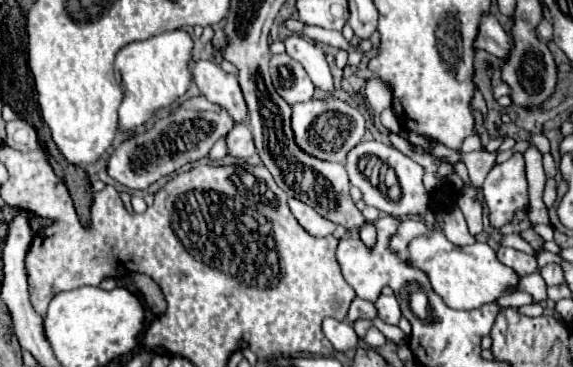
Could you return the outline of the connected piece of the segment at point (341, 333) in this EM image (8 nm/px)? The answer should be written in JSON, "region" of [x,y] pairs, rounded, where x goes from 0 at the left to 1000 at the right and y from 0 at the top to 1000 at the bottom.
{"region":[[[567,869],[564,875],[564,907],[581,935],[581,946],[588,956],[609,956],[609,951],[623,946],[623,929],[627,929],[627,918],[620,913],[613,880],[606,880],[606,875]]]}

